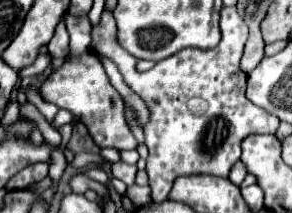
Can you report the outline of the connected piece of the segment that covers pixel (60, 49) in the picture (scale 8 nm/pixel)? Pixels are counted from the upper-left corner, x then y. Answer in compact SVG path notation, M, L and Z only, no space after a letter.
M63 21L57 25L55 35L53 35L53 39L49 41L47 47L49 47L49 53L53 55L57 65L59 65L59 61L63 61L69 55L69 33L67 33Z

